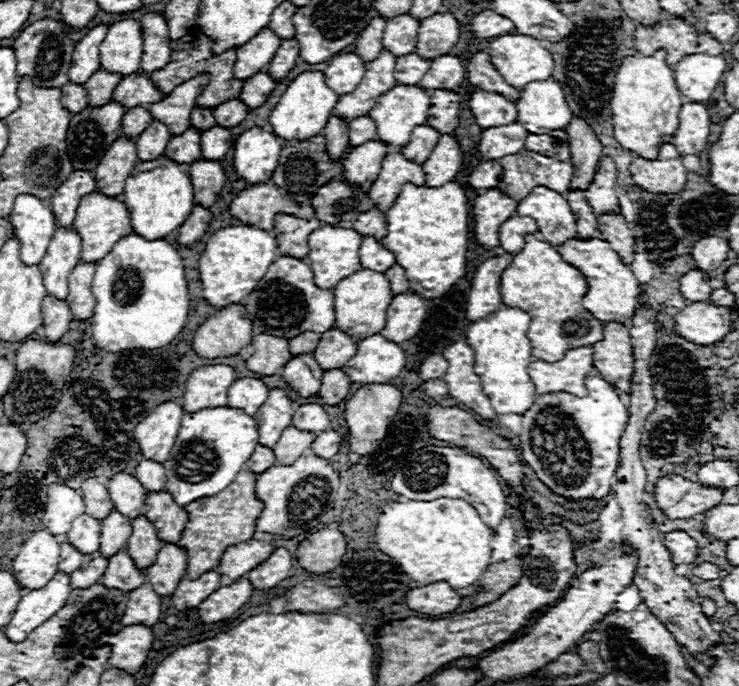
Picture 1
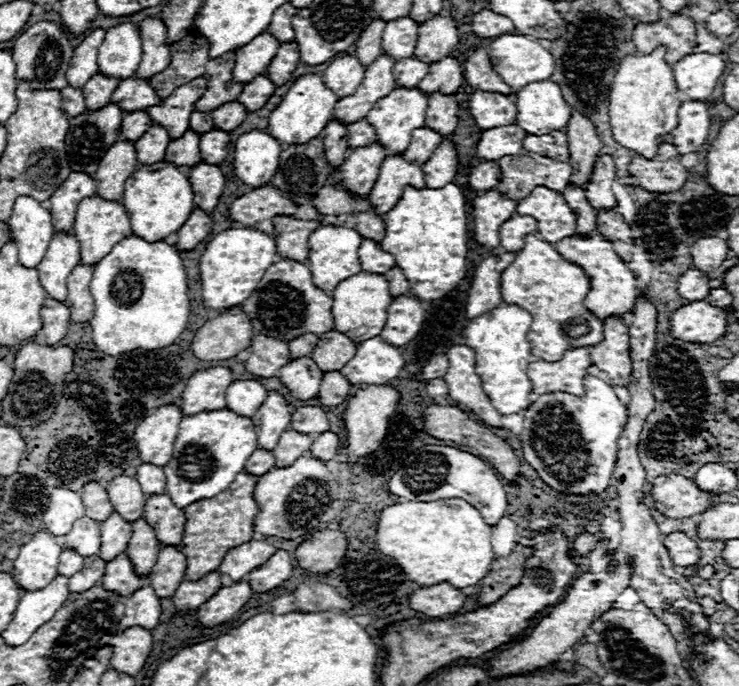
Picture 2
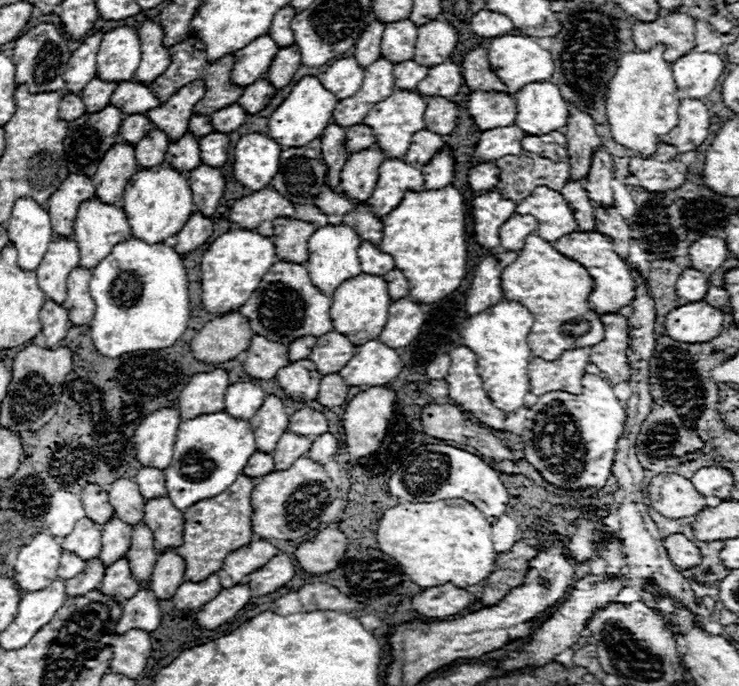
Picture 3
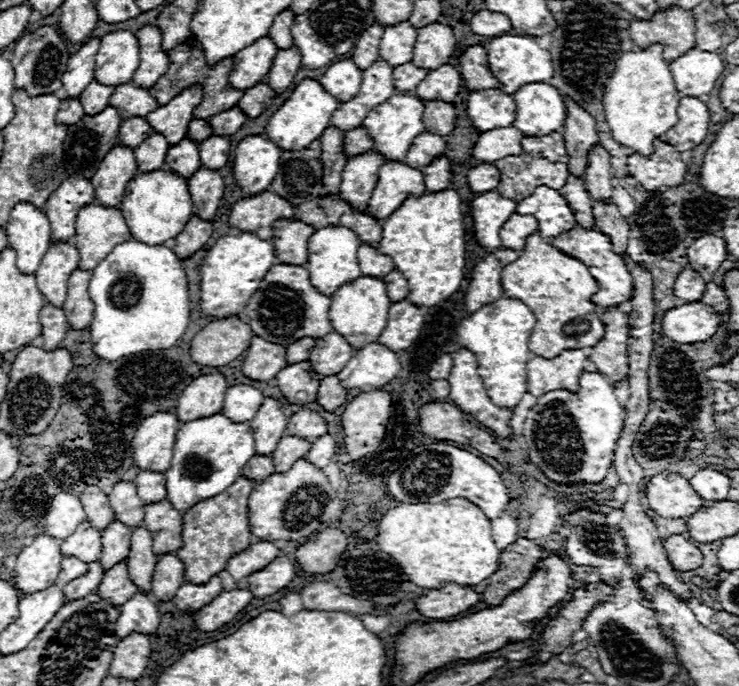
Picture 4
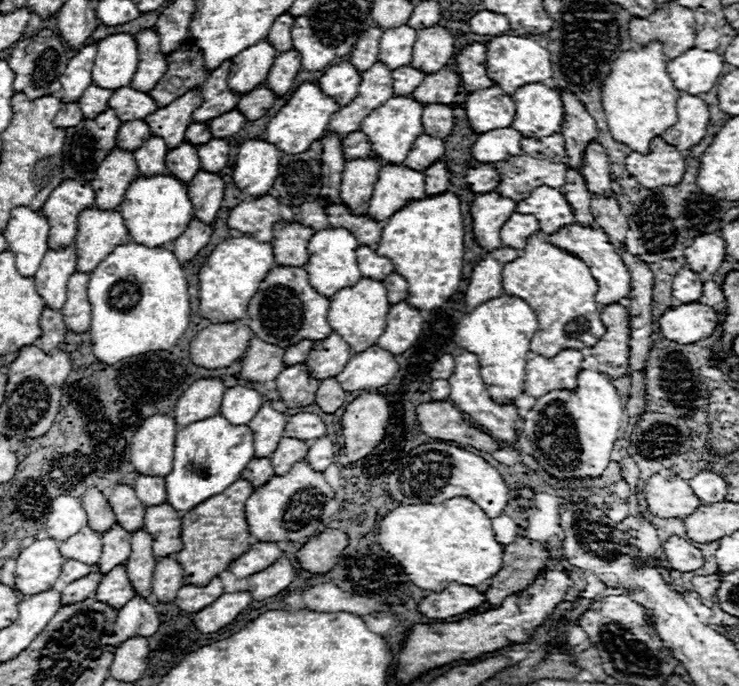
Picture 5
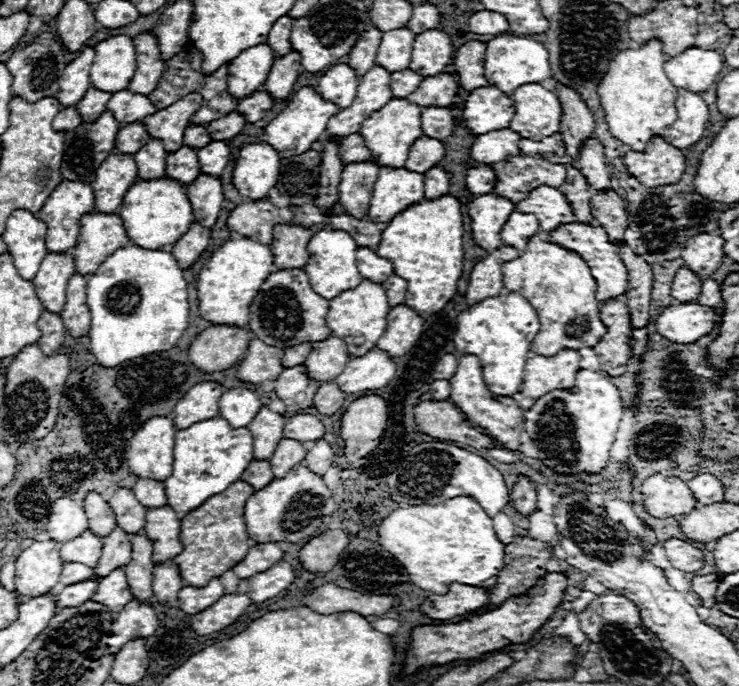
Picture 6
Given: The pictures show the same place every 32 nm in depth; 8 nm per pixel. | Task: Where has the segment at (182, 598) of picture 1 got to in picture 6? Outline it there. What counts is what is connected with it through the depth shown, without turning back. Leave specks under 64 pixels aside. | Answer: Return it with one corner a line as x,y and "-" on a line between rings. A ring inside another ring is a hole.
214,578
204,588
184,586
178,592
178,608
184,610
186,614
196,614
196,612
202,612
204,608
212,606
216,600
220,600
220,596
224,596
224,586
222,586
220,578

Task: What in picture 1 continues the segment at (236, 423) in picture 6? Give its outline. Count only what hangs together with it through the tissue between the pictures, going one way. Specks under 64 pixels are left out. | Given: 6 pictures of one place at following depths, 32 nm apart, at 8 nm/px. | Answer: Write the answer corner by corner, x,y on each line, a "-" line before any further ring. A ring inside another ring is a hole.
242,378
228,388
228,406
242,408
246,414
254,416
260,404
264,404
266,396
268,396
268,388
262,384
262,380

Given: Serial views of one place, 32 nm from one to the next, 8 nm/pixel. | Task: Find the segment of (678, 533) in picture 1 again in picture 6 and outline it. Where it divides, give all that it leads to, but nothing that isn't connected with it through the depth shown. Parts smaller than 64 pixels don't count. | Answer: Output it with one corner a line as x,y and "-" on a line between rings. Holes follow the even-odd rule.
670,538
668,542
664,542
664,550
666,550
666,556
668,556
670,564
676,570
696,572
696,570
700,570
704,566
704,554
702,554
702,550
694,548
692,544
688,544
684,540

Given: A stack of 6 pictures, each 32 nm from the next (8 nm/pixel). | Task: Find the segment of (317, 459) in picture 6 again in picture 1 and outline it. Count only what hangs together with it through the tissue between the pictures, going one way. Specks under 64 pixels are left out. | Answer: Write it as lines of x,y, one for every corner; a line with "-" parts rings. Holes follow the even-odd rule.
324,430
316,436
314,444
310,446
312,452
320,458
326,458
330,460
334,454
338,454
338,448
340,448
340,436
334,432
334,430

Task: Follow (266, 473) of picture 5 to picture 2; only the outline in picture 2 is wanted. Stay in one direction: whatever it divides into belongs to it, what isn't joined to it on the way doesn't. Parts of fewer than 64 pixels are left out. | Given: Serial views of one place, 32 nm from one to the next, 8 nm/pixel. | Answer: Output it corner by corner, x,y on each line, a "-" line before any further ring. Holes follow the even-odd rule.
256,450
250,458
248,458
248,464
246,464
246,472
252,474
252,476
262,476
266,474
270,468
274,466
274,456
272,452
264,452
264,450

